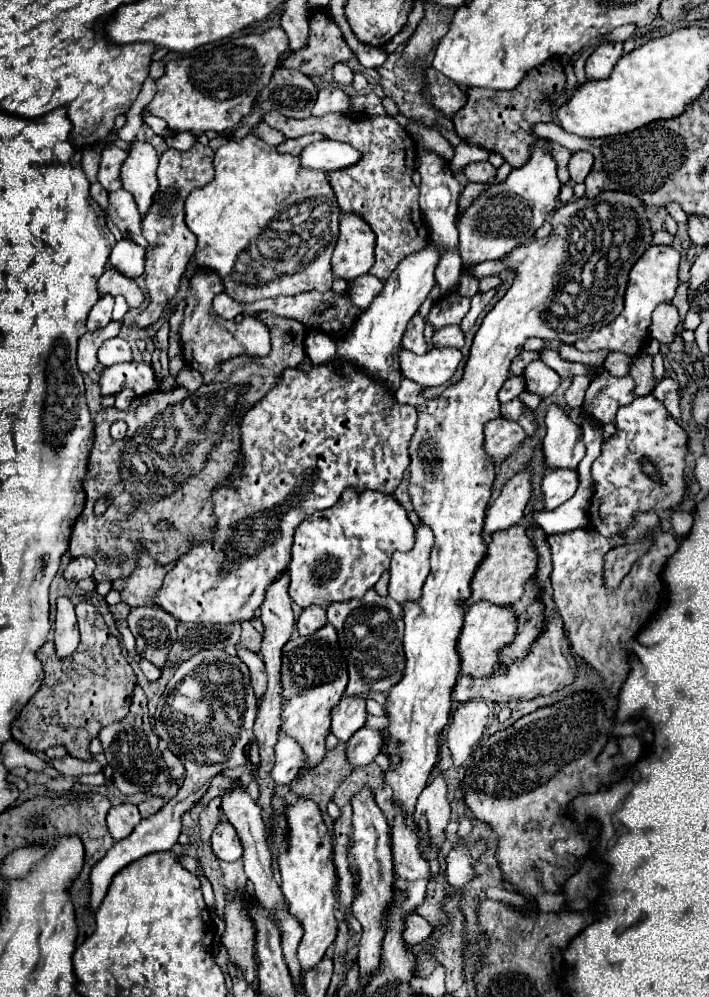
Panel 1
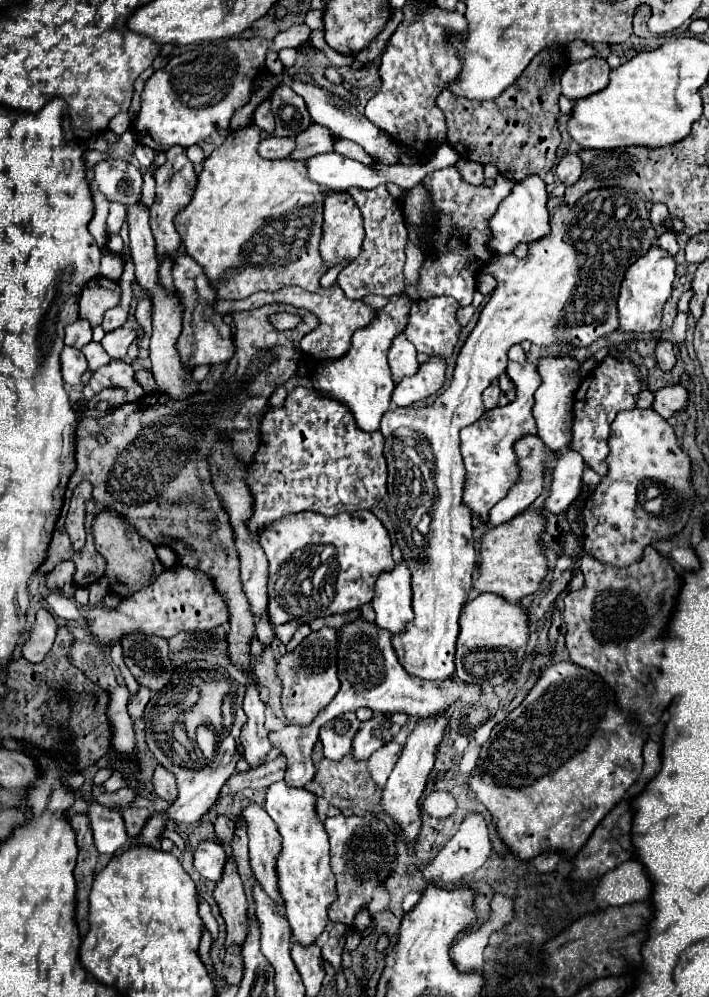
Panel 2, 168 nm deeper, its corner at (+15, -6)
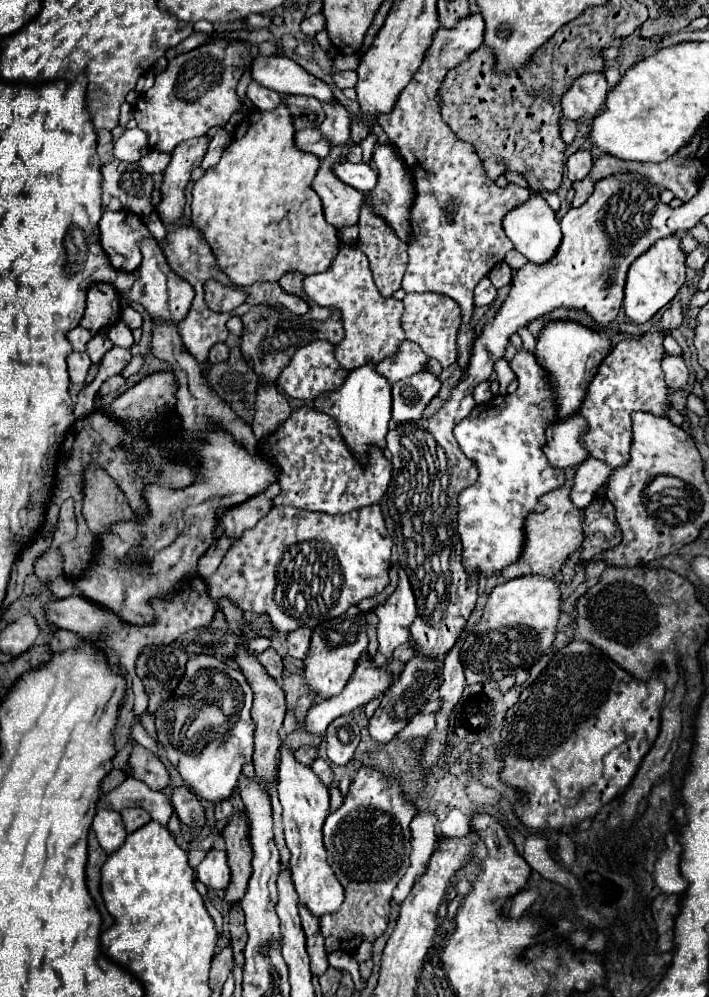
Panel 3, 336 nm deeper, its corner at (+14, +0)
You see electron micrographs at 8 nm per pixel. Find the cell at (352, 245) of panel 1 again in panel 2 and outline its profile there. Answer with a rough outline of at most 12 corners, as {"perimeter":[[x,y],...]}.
{"perimeter":[[329,190],[321,256],[355,260],[363,218],[349,194]]}

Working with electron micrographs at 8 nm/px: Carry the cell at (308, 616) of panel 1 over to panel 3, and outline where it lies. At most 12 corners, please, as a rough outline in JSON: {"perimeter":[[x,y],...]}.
{"perimeter":[[310,628],[290,632],[288,654],[302,660],[308,652]]}

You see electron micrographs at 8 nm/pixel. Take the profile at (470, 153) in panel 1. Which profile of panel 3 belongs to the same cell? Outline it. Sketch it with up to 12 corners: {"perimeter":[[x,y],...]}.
{"perimeter":[[470,14],[438,28],[392,112],[376,120],[416,184],[402,290],[462,308],[514,246],[496,186],[440,116],[448,70],[482,46]]}

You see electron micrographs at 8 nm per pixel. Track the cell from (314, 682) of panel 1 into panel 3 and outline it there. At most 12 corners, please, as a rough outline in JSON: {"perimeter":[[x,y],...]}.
{"perimeter":[[356,606],[312,632],[304,680],[314,700],[342,692],[368,646]]}

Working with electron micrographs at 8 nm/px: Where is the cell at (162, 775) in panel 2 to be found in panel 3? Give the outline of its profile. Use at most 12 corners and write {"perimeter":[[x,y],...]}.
{"perimeter":[[176,786],[170,802],[188,826],[204,826],[204,808],[186,788]]}

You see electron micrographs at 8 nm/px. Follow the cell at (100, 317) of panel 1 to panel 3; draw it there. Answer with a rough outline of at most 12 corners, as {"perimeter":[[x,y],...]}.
{"perimeter":[[76,326],[68,332],[72,348],[86,350],[92,334],[86,328]]}

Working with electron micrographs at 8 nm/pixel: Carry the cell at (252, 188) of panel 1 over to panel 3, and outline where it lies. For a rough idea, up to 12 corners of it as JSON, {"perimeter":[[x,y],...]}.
{"perimeter":[[252,110],[192,190],[240,288],[340,250],[290,112]]}

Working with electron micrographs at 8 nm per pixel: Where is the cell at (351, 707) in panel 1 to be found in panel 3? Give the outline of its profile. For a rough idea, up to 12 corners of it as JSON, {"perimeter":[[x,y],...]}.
{"perimeter":[[350,714],[326,730],[328,758],[348,764],[360,742],[360,728]]}

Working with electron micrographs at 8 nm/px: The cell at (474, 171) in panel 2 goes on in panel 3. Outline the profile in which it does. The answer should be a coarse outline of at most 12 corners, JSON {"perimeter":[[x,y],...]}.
{"perimeter":[[500,158],[484,160],[484,172],[490,180],[504,174],[506,166]]}

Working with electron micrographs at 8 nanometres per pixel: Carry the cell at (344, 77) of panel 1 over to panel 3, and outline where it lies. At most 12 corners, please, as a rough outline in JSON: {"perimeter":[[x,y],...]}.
{"perimeter":[[354,70],[332,72],[332,80],[340,90],[356,86]]}

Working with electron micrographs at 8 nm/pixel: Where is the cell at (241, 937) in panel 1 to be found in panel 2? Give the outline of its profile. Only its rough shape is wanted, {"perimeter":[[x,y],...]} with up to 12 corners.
{"perimeter":[[229,858],[213,892],[227,922],[225,946],[247,938],[247,896]]}

